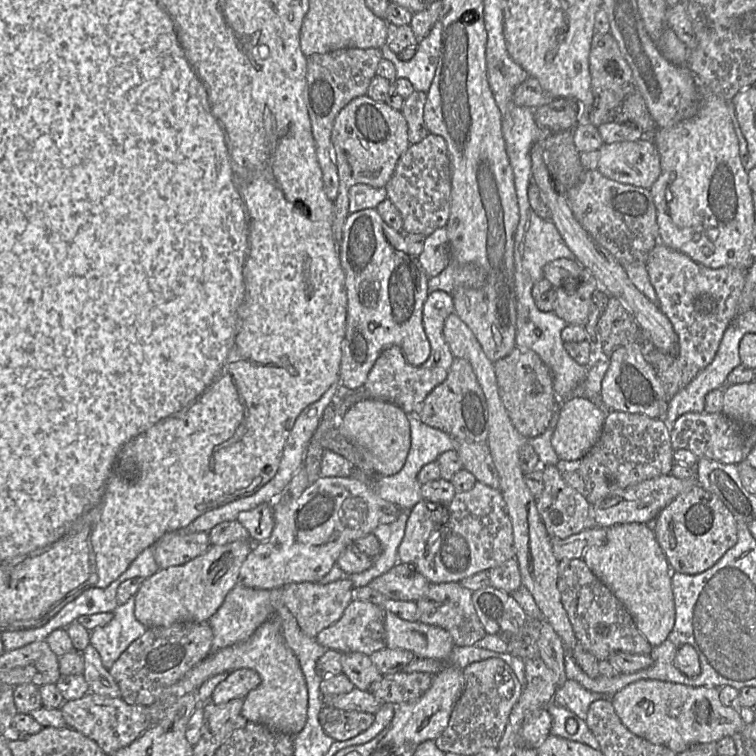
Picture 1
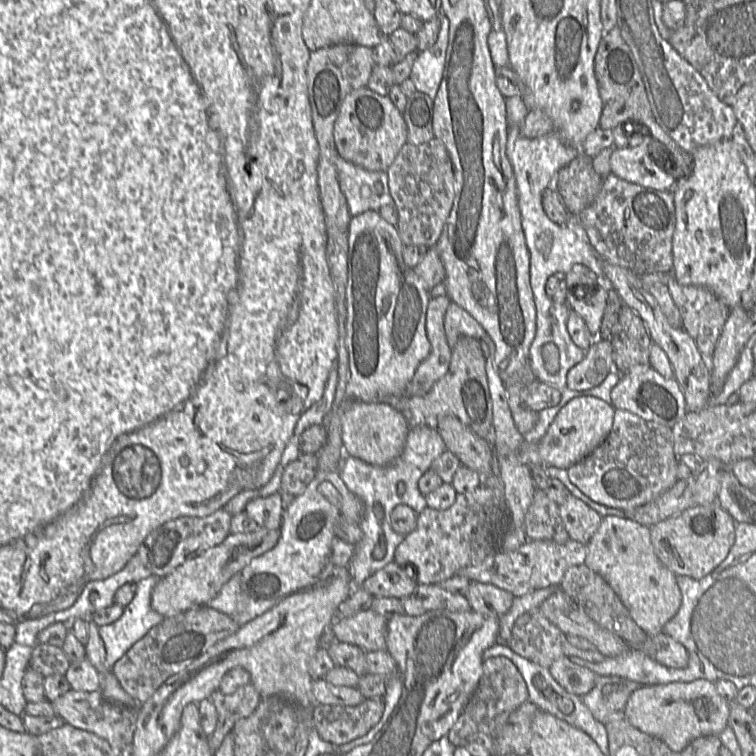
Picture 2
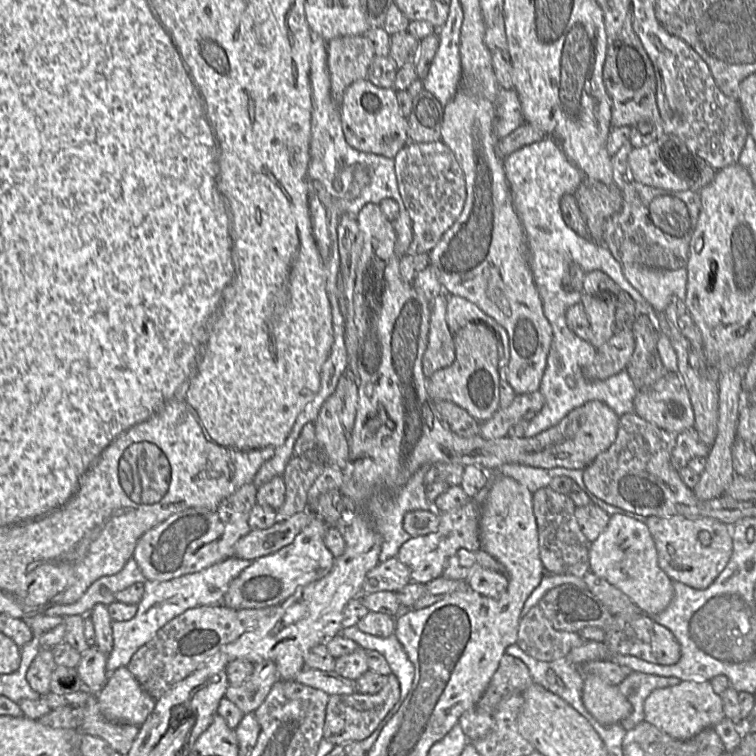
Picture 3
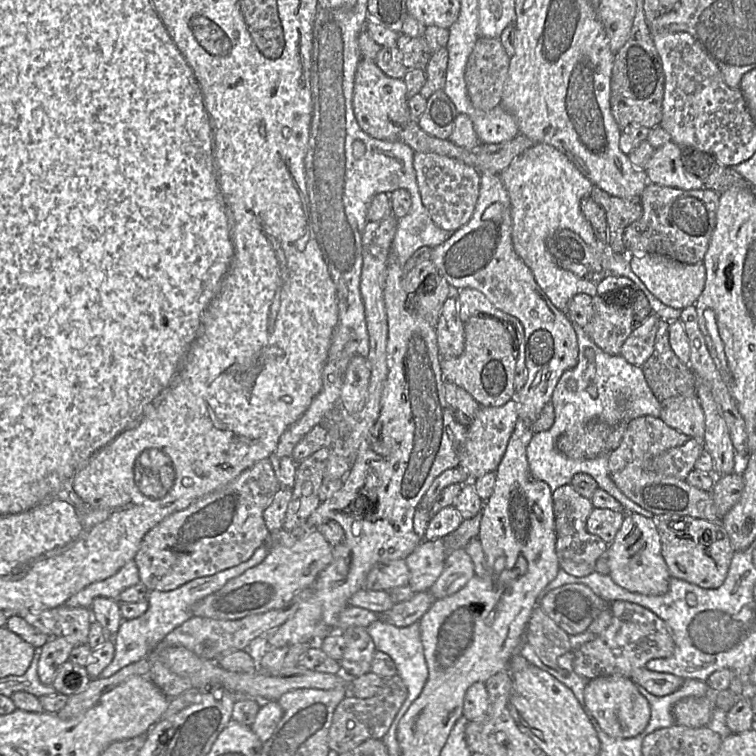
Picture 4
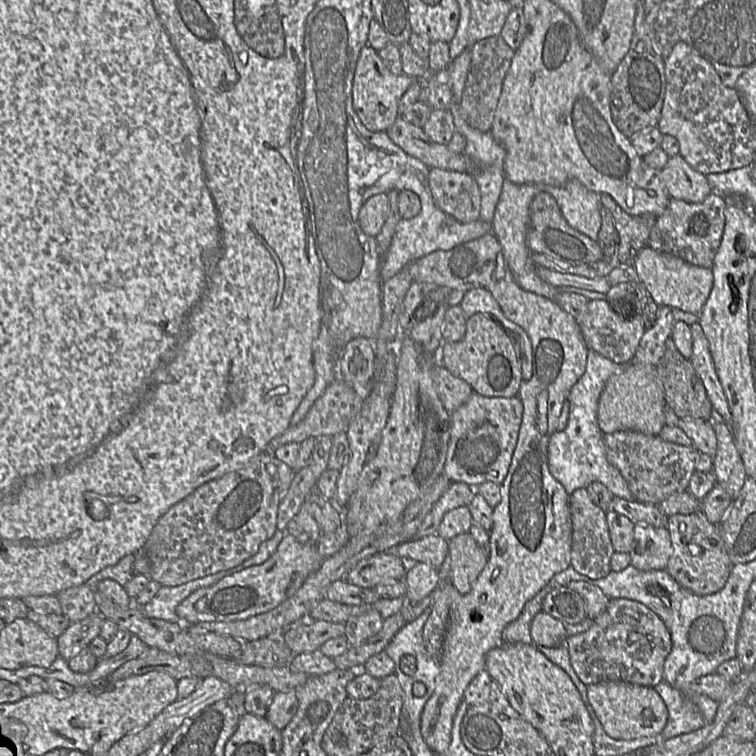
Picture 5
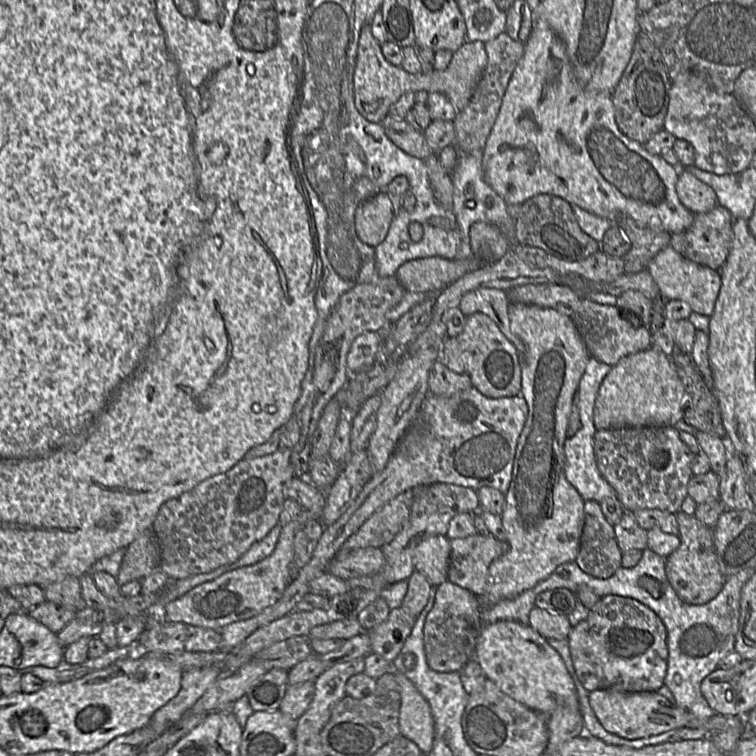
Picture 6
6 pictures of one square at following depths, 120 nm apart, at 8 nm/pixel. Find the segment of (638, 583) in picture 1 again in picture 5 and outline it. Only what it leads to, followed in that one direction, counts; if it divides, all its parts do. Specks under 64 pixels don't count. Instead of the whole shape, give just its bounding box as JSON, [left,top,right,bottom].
[629,524,672,571]

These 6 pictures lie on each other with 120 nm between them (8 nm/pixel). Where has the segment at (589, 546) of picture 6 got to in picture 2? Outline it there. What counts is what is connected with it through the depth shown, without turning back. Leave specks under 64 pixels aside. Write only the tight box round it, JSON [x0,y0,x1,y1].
[525,487,570,544]

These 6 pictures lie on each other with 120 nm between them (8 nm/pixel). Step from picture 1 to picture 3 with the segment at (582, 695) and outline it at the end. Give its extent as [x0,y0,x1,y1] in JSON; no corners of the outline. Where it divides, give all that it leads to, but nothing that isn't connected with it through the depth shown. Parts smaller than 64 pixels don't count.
[620,672,681,731]

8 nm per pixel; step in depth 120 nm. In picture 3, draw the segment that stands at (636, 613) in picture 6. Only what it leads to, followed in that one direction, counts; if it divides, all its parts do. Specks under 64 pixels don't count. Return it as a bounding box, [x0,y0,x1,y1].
[603,614,681,665]

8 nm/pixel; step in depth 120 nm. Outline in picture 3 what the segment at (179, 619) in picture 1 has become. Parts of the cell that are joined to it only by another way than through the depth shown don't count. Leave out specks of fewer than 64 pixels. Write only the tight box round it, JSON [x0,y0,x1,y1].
[232,509,316,561]

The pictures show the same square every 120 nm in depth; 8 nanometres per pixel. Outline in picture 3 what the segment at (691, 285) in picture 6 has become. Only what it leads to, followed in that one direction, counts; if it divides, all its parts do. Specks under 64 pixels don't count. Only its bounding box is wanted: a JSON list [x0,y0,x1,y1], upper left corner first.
[623,265,686,312]

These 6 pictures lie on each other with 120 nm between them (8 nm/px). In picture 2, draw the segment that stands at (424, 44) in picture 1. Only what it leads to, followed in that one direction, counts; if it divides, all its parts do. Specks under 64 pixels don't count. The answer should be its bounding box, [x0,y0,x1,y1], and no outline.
[409,14,449,99]

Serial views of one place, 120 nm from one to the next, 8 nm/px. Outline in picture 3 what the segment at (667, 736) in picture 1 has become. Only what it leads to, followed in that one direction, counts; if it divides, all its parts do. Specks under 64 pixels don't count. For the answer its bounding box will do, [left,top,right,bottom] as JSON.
[644,680,725,740]

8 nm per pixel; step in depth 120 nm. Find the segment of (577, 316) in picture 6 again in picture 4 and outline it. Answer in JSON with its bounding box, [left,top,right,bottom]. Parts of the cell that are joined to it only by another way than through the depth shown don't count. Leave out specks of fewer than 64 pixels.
[583,293,634,355]

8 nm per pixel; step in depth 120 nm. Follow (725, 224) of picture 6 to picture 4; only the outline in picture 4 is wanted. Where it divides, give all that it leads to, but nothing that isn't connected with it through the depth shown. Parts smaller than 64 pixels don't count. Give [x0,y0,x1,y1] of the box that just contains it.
[624,184,719,264]

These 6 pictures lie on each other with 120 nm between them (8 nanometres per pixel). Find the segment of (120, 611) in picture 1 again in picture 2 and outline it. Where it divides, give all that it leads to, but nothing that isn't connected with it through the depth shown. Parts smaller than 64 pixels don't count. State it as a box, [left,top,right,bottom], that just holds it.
[99,575,164,670]

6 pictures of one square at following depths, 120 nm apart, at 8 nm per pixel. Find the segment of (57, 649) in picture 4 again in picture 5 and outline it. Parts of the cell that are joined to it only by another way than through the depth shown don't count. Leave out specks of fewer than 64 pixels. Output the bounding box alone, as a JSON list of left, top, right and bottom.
[55,613,102,661]

